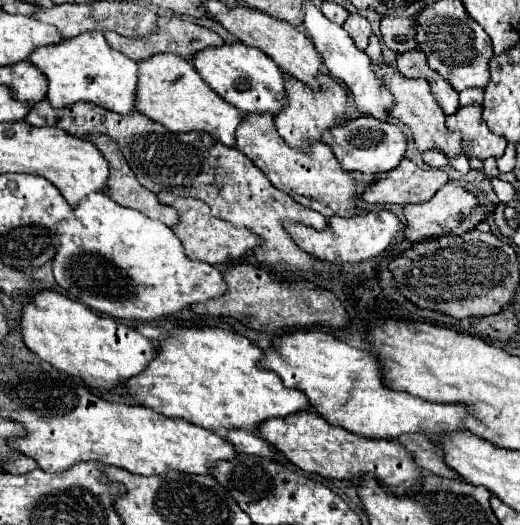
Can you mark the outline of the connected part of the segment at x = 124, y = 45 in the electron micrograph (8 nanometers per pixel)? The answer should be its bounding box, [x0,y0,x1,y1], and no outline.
[104,16,224,62]

